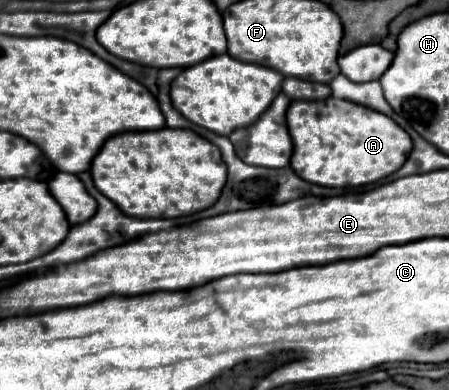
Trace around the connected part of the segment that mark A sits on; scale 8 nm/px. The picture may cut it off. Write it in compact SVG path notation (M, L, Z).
M333 96L317 102L291 102L287 108L287 126L293 140L291 168L303 180L329 188L379 182L405 164L413 146L409 134L389 116Z

